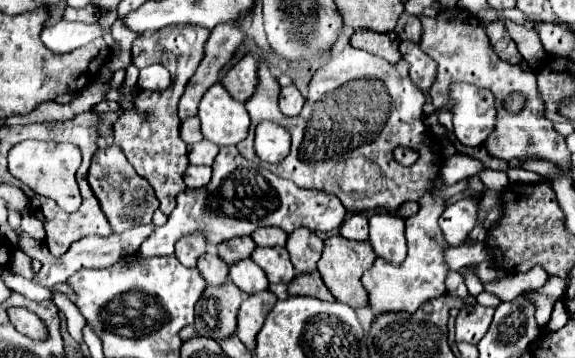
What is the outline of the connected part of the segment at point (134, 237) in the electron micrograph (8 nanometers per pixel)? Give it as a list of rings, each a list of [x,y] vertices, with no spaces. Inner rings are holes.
[[[149,222],[149,224],[143,224],[143,226],[135,226],[131,230],[125,230],[121,234],[111,234],[107,238],[87,236],[87,238],[81,238],[81,240],[73,242],[71,248],[67,250],[67,254],[63,254],[63,256],[51,256],[51,252],[47,250],[45,242],[29,238],[23,230],[17,230],[17,232],[21,234],[21,246],[27,246],[27,252],[33,252],[33,258],[37,258],[39,262],[43,262],[41,270],[33,276],[33,282],[39,284],[39,286],[53,286],[57,282],[65,282],[69,276],[73,276],[75,272],[79,272],[83,268],[105,268],[105,266],[113,266],[123,256],[133,254],[141,246],[141,242],[153,232],[153,228],[155,228],[155,224]]]

